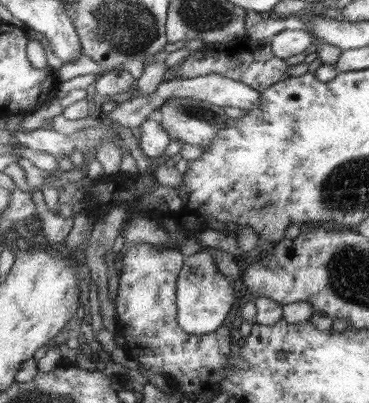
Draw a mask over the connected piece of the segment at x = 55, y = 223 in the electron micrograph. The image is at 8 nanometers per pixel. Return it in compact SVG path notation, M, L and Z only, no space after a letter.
M32 190L27 195L27 201L33 203L36 214L43 223L44 236L51 245L56 244L67 237L73 227L74 217L64 218L48 209L45 196L41 190Z

